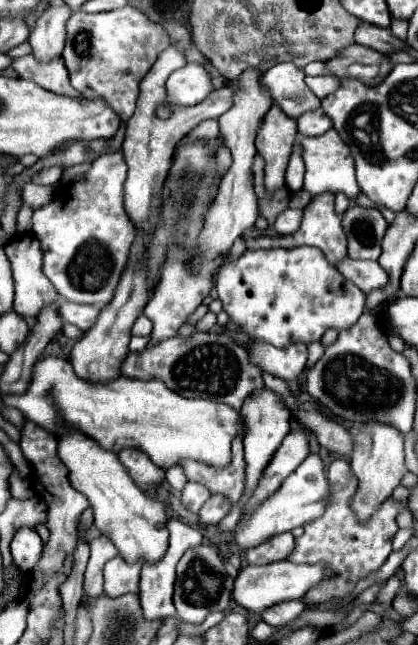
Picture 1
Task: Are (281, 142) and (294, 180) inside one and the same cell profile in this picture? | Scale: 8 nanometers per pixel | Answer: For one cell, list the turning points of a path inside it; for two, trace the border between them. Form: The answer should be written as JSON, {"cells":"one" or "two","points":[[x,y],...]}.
{"cells":"two","points":[[286,186],[285,173],[287,170],[290,156],[292,154],[293,147],[297,142]]}

